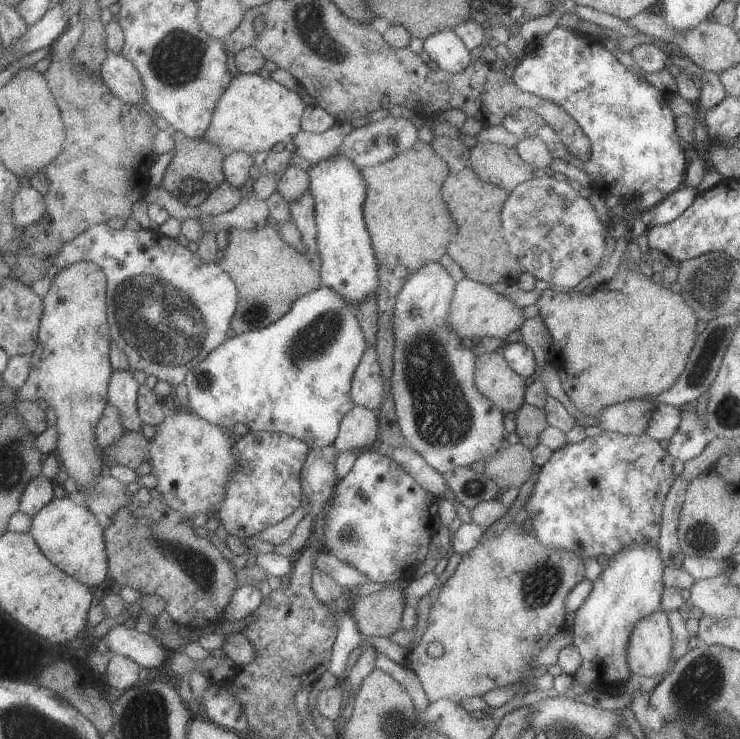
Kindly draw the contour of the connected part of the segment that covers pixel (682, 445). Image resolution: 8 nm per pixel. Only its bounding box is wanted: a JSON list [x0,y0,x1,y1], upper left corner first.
[666,402,708,462]

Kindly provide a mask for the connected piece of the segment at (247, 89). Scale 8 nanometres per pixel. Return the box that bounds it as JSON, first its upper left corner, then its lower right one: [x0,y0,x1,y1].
[206,74,307,158]

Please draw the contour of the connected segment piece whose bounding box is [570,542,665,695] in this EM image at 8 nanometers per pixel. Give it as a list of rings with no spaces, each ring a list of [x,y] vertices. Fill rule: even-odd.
[[[633,543],[613,554],[607,566],[593,580],[592,588],[574,612],[570,626],[572,645],[581,657],[581,664],[577,672],[571,674],[571,678],[573,683],[585,686],[585,692],[594,691],[597,695],[621,693],[621,684],[631,676],[625,658],[629,635],[635,622],[660,610],[664,567],[665,564],[659,558],[659,550],[653,544]]]

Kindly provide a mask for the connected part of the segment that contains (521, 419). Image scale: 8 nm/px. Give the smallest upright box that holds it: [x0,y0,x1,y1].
[514,402,549,449]

